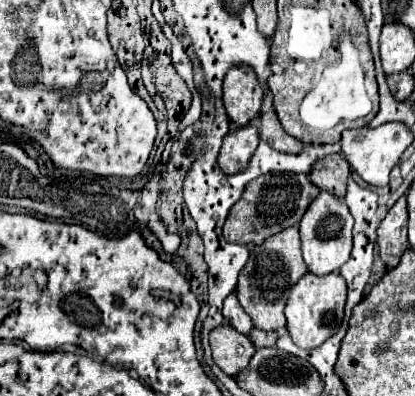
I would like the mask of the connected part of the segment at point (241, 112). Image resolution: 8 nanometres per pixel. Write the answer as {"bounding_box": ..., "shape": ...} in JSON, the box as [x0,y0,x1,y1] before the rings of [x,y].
{"bounding_box":[223,67,263,129],"shape":[[[233,67],[223,81],[223,103],[231,123],[241,129],[261,111],[263,89],[249,67]]]}

